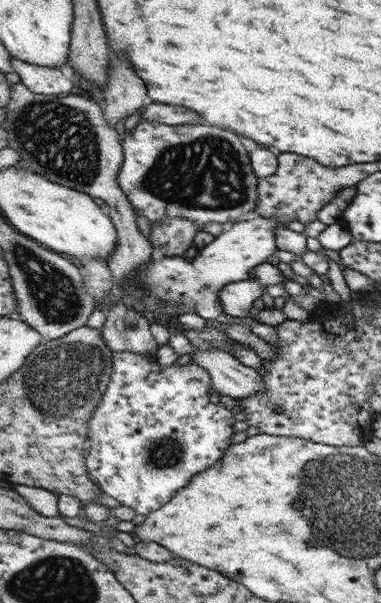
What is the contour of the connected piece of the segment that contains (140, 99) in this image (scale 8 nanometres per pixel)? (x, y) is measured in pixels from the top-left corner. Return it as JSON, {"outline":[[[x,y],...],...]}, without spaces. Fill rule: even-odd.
{"outline":[[[115,56],[110,64],[110,79],[106,95],[106,117],[115,125],[135,114],[148,99],[143,80],[133,70],[131,58]]]}

